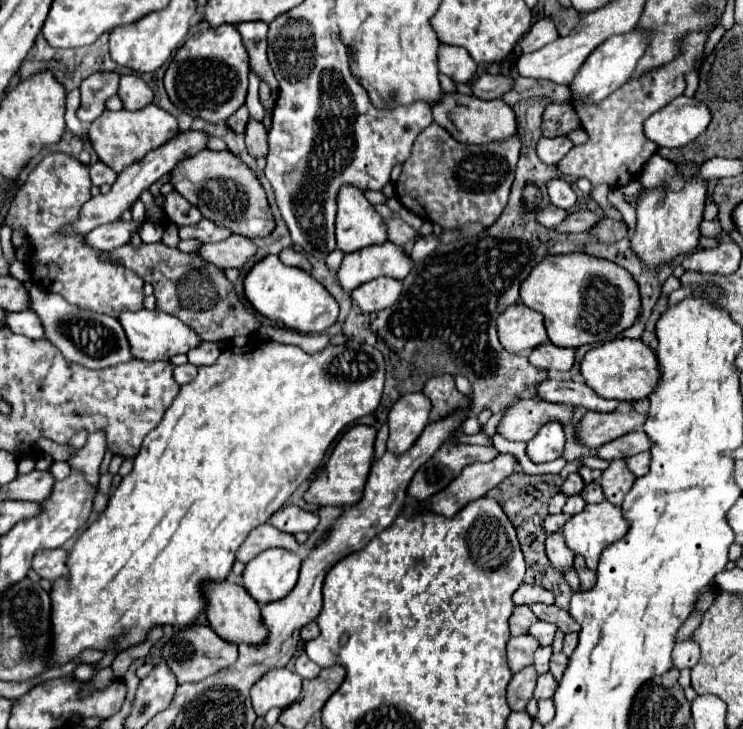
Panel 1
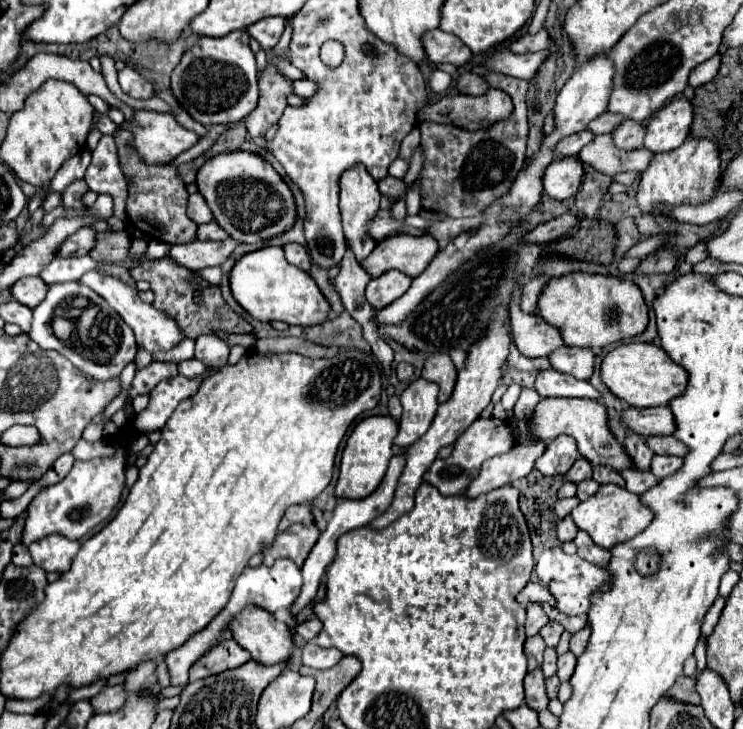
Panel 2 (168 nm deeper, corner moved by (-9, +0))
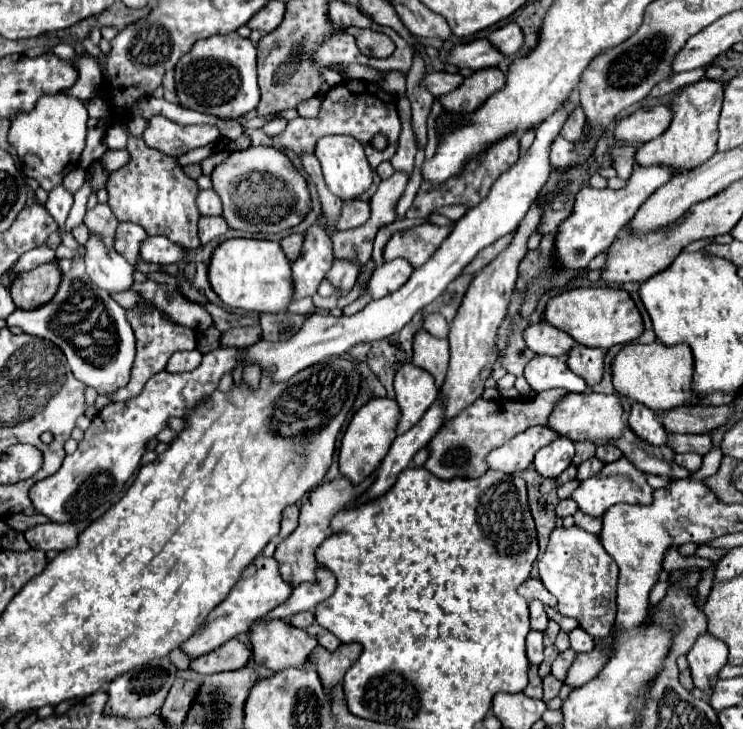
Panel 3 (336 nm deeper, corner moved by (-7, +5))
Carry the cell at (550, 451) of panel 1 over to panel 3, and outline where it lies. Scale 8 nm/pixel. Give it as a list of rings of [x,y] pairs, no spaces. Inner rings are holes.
[[[560,437],[536,453],[534,467],[544,477],[558,477],[572,463],[572,457],[574,443],[568,437]]]

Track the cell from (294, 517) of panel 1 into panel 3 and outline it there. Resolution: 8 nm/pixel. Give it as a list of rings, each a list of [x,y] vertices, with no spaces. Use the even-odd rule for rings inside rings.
[[[290,505],[290,507],[286,507],[284,513],[282,513],[280,537],[288,537],[296,527],[298,527],[298,507],[296,507],[296,505]]]

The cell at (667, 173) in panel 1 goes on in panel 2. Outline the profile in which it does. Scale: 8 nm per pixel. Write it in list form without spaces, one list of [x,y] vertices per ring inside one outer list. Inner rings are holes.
[[[596,136],[590,144],[586,144],[579,152],[579,159],[584,164],[594,166],[598,172],[614,176],[624,170],[638,170],[644,172],[652,154],[642,148],[638,152],[622,152],[612,144],[612,136]]]

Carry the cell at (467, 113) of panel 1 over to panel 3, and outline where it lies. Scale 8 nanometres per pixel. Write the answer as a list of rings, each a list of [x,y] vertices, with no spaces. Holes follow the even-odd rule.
[[[498,67],[478,69],[466,77],[458,89],[440,97],[444,109],[454,113],[470,113],[478,109],[494,91],[502,89],[506,83],[504,73]]]

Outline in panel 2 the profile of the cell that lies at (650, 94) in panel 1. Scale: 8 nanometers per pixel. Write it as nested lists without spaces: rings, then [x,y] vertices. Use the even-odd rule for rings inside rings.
[[[624,120],[618,124],[612,132],[614,146],[620,150],[640,150],[644,148],[644,122],[634,122],[634,120]]]

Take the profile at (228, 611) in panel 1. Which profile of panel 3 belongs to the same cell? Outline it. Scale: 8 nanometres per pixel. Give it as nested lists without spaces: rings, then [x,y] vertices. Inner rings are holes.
[[[256,621],[250,627],[250,643],[252,643],[254,661],[272,671],[284,671],[288,667],[300,667],[300,669],[306,667],[308,655],[318,645],[318,641],[310,637],[304,629],[292,627],[286,621]]]

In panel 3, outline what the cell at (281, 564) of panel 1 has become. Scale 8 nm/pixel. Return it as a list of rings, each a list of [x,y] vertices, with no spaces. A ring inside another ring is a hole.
[[[260,553],[254,559],[254,563],[244,571],[244,577],[240,577],[240,581],[234,585],[232,593],[208,615],[204,627],[200,627],[182,645],[182,649],[192,657],[200,657],[204,653],[218,649],[228,639],[238,637],[240,633],[246,633],[254,621],[264,617],[264,613],[270,613],[274,607],[280,605],[280,601],[286,601],[290,593],[292,593],[292,587],[282,579],[282,575],[278,571],[278,561],[274,557],[264,557]]]

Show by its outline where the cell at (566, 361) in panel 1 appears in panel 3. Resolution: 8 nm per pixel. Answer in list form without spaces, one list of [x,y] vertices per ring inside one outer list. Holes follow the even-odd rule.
[[[576,345],[568,357],[566,357],[566,365],[580,375],[588,389],[594,387],[596,383],[602,381],[604,375],[604,349],[592,349],[592,347],[584,347],[584,345]]]

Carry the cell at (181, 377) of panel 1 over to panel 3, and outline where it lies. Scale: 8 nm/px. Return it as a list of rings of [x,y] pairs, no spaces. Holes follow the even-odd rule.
[[[198,349],[194,351],[176,351],[168,365],[166,365],[166,371],[168,373],[186,373],[186,371],[194,371],[202,361],[202,353]]]

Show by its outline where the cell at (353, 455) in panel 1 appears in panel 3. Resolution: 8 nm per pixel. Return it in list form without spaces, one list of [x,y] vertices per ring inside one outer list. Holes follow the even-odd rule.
[[[374,397],[366,405],[362,405],[350,419],[340,443],[340,473],[348,477],[354,485],[362,483],[370,473],[374,473],[382,463],[382,459],[386,457],[392,441],[396,439],[398,421],[400,421],[400,407],[396,405],[394,399]]]

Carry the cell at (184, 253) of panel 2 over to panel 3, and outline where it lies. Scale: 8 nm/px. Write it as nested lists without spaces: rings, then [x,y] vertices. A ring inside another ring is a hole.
[[[146,237],[140,243],[140,257],[144,261],[150,263],[158,263],[158,265],[170,265],[170,263],[180,263],[186,259],[184,249],[180,249],[178,245],[174,245],[170,239],[166,237]]]

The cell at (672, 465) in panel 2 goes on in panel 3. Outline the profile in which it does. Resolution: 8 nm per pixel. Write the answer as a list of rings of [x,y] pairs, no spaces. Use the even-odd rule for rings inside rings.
[[[686,453],[686,455],[676,455],[676,463],[688,471],[698,471],[702,465],[702,457],[696,453]]]

